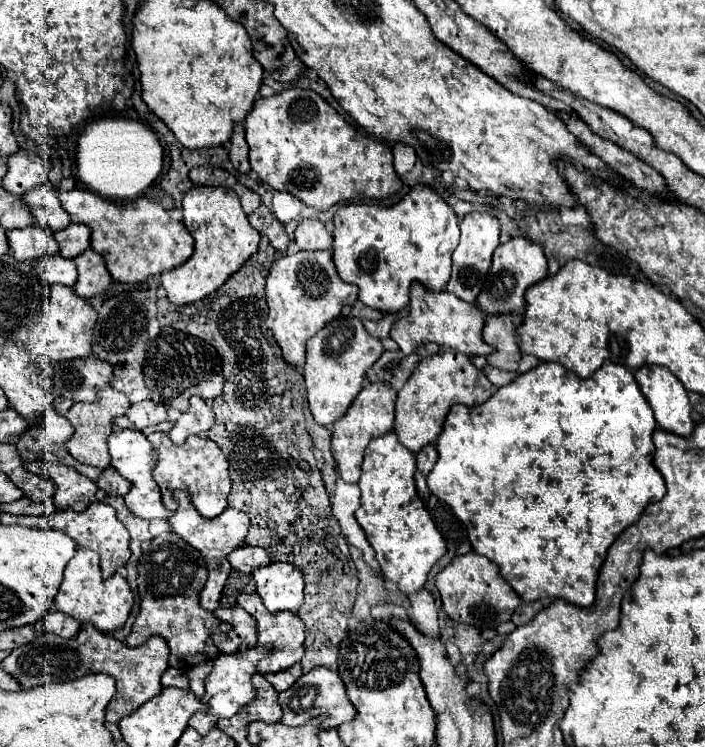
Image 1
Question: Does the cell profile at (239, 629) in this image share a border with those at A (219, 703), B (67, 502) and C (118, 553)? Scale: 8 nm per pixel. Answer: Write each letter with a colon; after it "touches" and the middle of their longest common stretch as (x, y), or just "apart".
A: touches (249, 646)
B: apart
C: apart

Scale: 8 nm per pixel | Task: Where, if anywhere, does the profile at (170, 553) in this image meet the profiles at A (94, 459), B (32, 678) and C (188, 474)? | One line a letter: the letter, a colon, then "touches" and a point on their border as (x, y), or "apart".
A: apart
B: touches (148, 638)
C: apart

